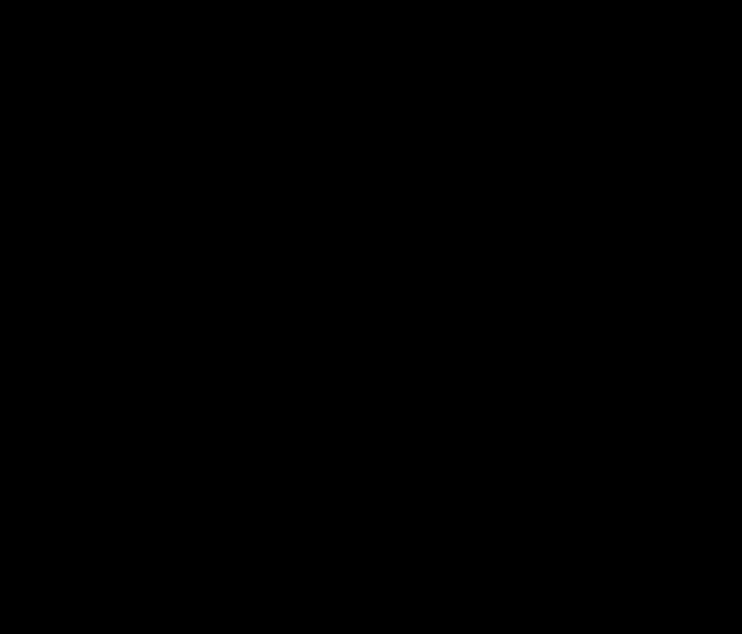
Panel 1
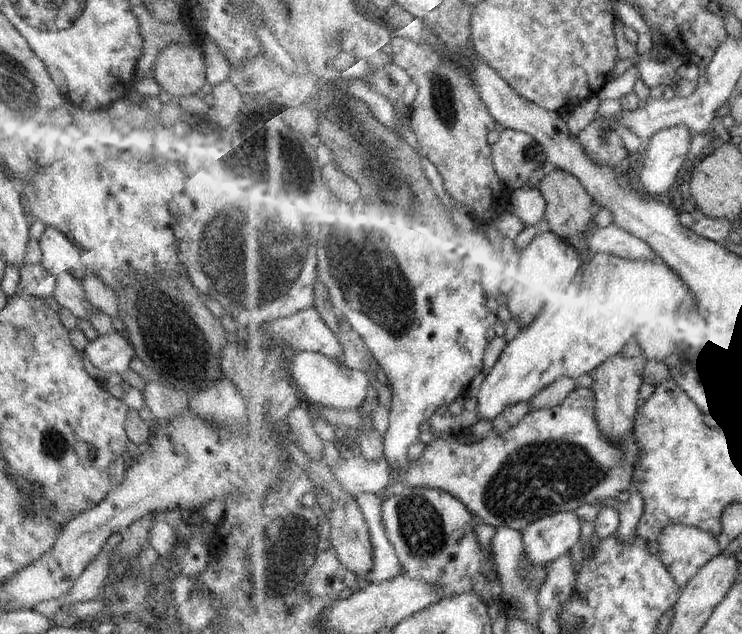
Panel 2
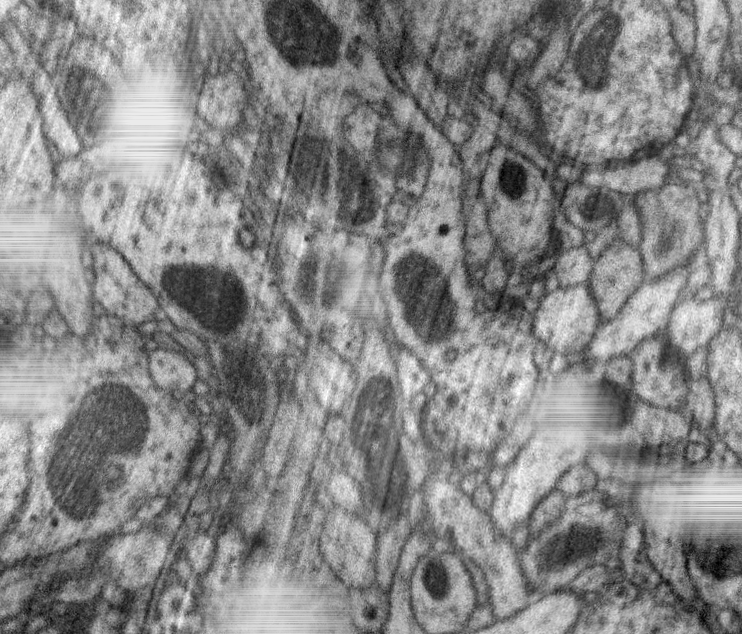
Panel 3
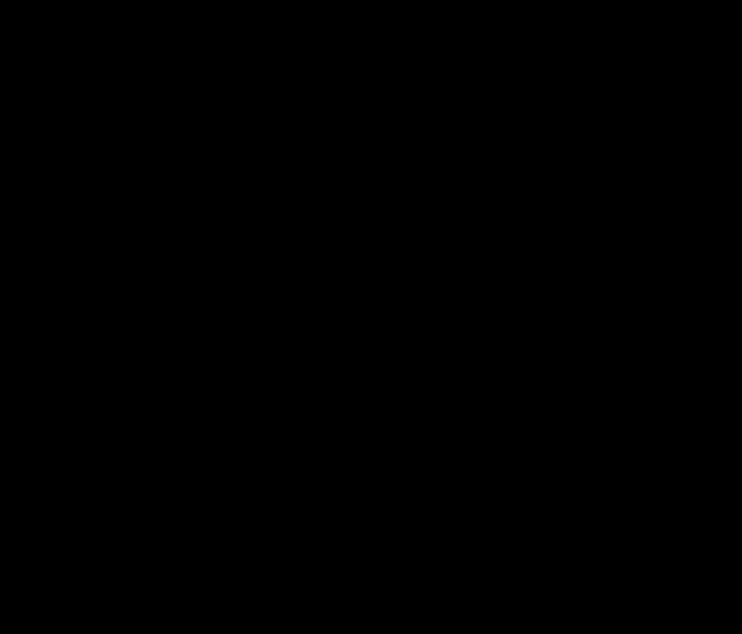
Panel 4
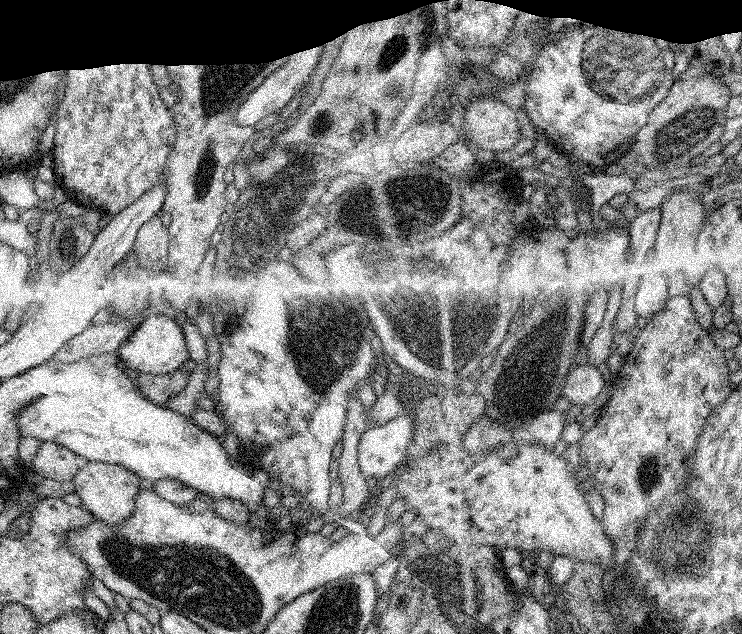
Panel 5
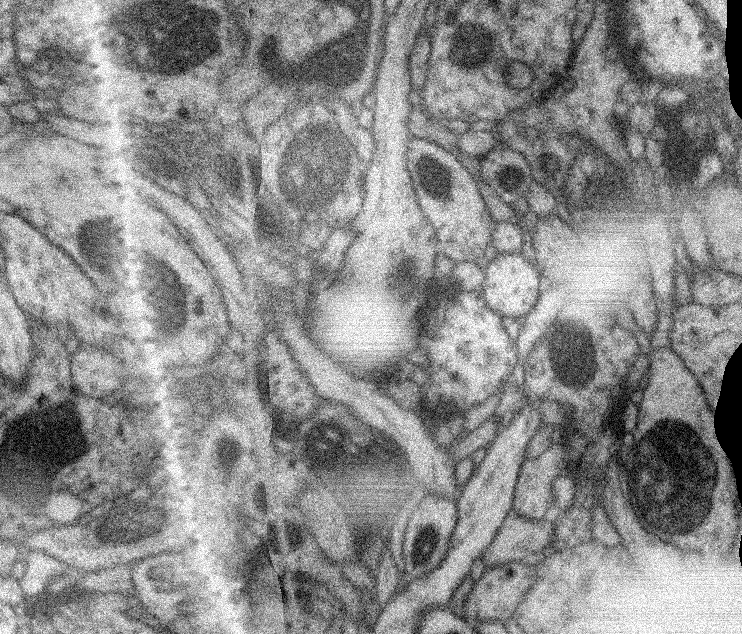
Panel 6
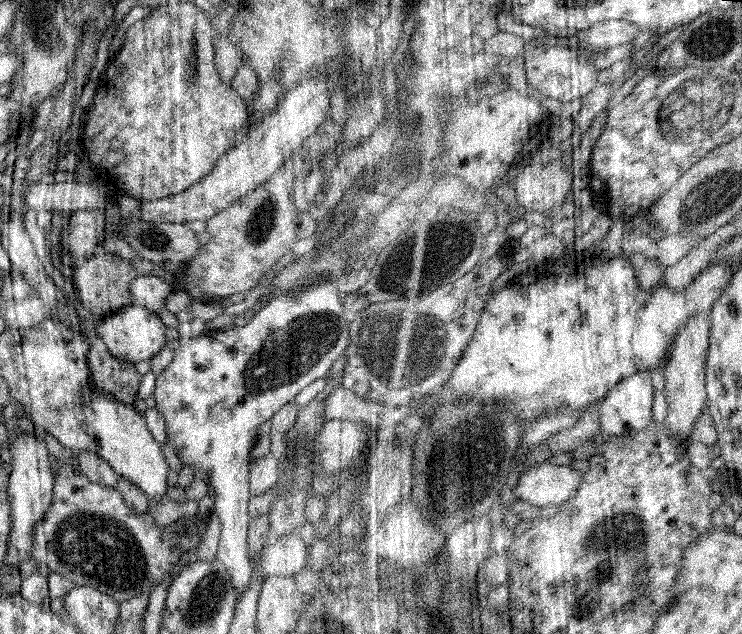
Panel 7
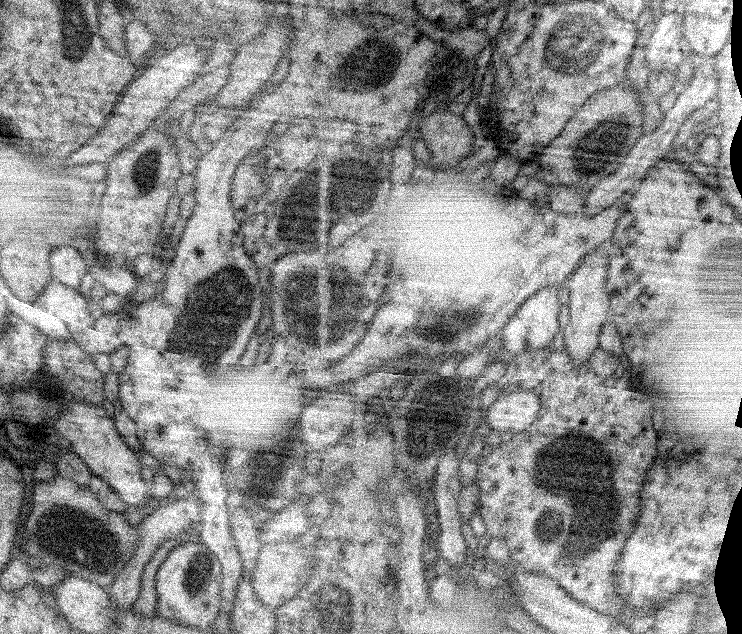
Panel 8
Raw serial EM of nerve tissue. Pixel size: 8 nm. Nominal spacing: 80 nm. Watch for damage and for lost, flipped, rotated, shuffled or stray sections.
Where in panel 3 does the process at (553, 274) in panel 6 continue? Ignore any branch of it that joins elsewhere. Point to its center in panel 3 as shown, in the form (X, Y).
(618, 273)

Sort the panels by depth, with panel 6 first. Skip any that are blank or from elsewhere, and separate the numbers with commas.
6, 3, 8, 7, 2, 5

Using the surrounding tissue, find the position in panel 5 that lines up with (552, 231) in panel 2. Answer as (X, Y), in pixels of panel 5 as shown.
(149, 318)

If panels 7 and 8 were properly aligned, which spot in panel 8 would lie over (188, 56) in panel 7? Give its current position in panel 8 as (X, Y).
(68, 17)

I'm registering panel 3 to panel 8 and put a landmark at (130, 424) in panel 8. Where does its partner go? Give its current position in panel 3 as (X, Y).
(521, 417)

